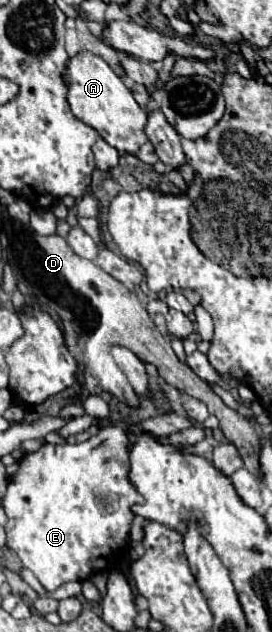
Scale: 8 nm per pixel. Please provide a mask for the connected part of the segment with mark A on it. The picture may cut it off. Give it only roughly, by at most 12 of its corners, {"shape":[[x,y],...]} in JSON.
{"shape":[[96,54],[70,58],[72,114],[118,152],[148,142],[146,112]]}

